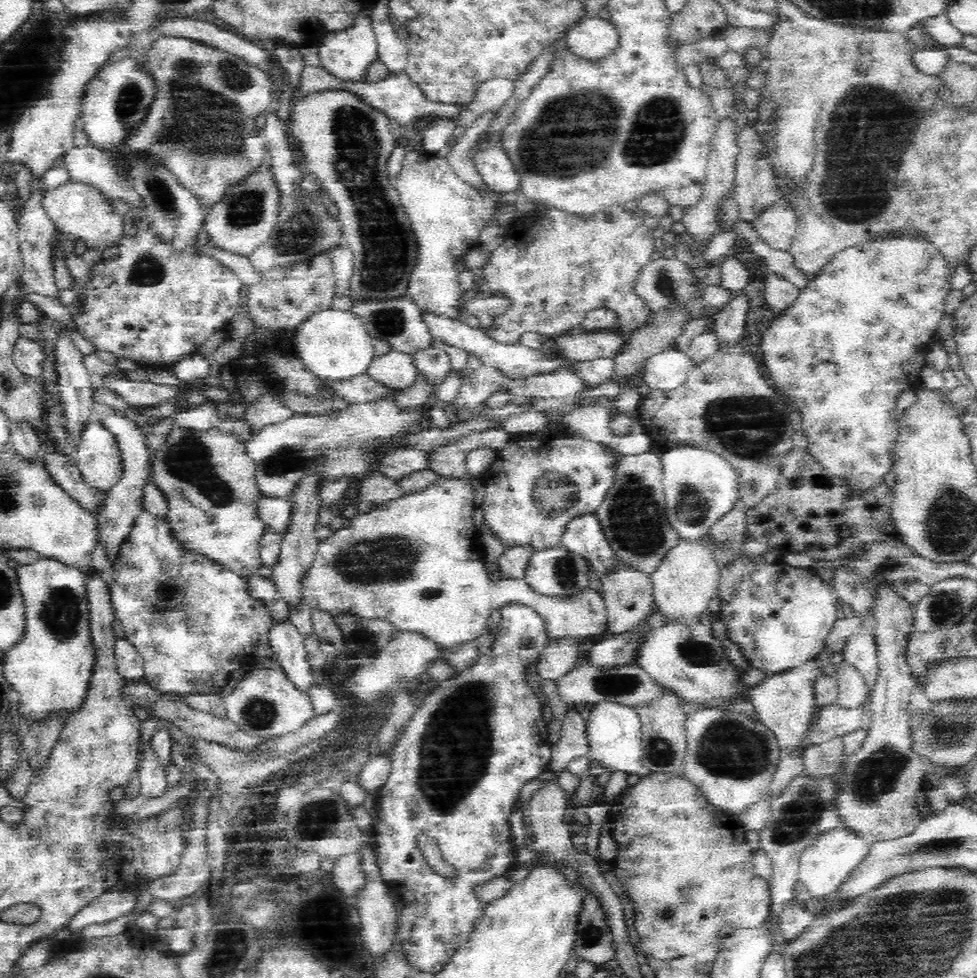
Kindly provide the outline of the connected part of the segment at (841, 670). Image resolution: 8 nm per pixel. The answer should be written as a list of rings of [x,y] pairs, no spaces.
[[[847,660],[835,665],[836,683],[838,683],[838,700],[836,705],[843,708],[863,707],[869,701],[866,681],[859,670]]]

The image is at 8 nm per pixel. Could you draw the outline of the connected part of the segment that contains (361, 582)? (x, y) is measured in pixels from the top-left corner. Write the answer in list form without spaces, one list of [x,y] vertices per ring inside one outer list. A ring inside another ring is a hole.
[[[440,477],[432,482],[429,488],[422,489],[419,492],[406,493],[401,498],[396,498],[384,505],[374,506],[367,514],[357,514],[346,522],[342,528],[334,530],[332,536],[318,542],[313,564],[299,577],[300,595],[302,595],[302,598],[305,599],[313,610],[322,609],[336,616],[338,612],[344,612],[347,609],[348,612],[354,612],[356,616],[386,618],[386,620],[395,624],[395,628],[402,633],[406,633],[408,630],[421,632],[422,635],[433,640],[441,648],[452,648],[452,646],[457,646],[462,642],[475,640],[479,636],[482,636],[492,610],[501,609],[503,606],[512,603],[531,606],[542,616],[544,622],[547,624],[549,640],[552,640],[554,636],[559,636],[559,638],[562,638],[562,636],[573,636],[573,638],[580,638],[580,640],[586,641],[590,637],[604,633],[606,622],[608,622],[607,606],[603,595],[598,594],[596,590],[591,590],[589,586],[588,588],[584,588],[582,592],[576,592],[576,594],[570,594],[570,596],[546,596],[545,594],[536,592],[525,579],[503,576],[500,570],[490,570],[485,558],[470,558],[470,554],[468,554],[468,540],[460,542],[460,536],[462,536],[460,530],[468,528],[468,508],[474,508],[475,506],[476,502],[474,502],[474,496],[470,492],[470,486],[464,480]]]

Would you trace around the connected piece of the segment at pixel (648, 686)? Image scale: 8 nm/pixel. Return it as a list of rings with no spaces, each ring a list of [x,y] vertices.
[[[584,658],[568,673],[555,680],[557,692],[566,703],[621,703],[630,707],[655,702],[661,698],[664,687],[657,683],[637,662],[622,666],[598,666]]]

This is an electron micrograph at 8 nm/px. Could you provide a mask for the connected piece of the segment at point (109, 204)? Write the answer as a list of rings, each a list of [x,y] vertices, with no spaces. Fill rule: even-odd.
[[[68,180],[62,186],[47,190],[42,204],[57,230],[80,240],[81,247],[104,250],[110,244],[117,246],[124,236],[123,214],[118,211],[116,201],[84,181]]]

